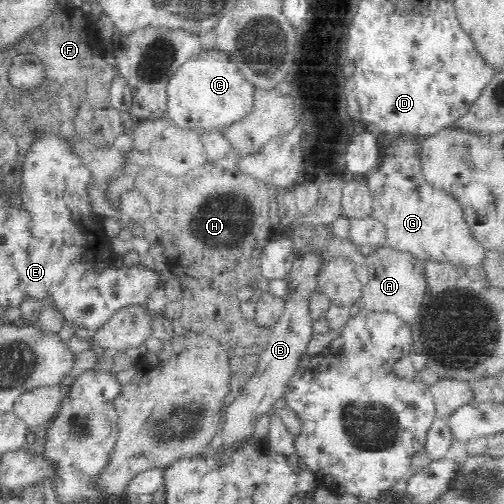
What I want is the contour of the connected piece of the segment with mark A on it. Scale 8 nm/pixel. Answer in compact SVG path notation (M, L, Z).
M380 248L372 256L364 260L360 268L355 268L362 285L362 294L358 308L370 312L394 312L404 322L414 322L420 312L420 302L426 290L424 274L416 266L416 262L402 252L394 252L390 248Z

